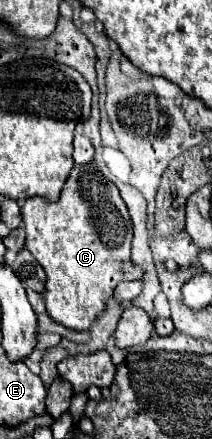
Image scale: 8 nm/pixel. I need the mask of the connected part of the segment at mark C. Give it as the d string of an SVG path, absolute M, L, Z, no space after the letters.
M93 164L75 166L57 202L39 196L25 200L21 208L25 224L25 248L47 274L47 312L59 324L83 332L105 310L113 290L123 280L139 280L141 268L131 262L133 226L117 186Z

